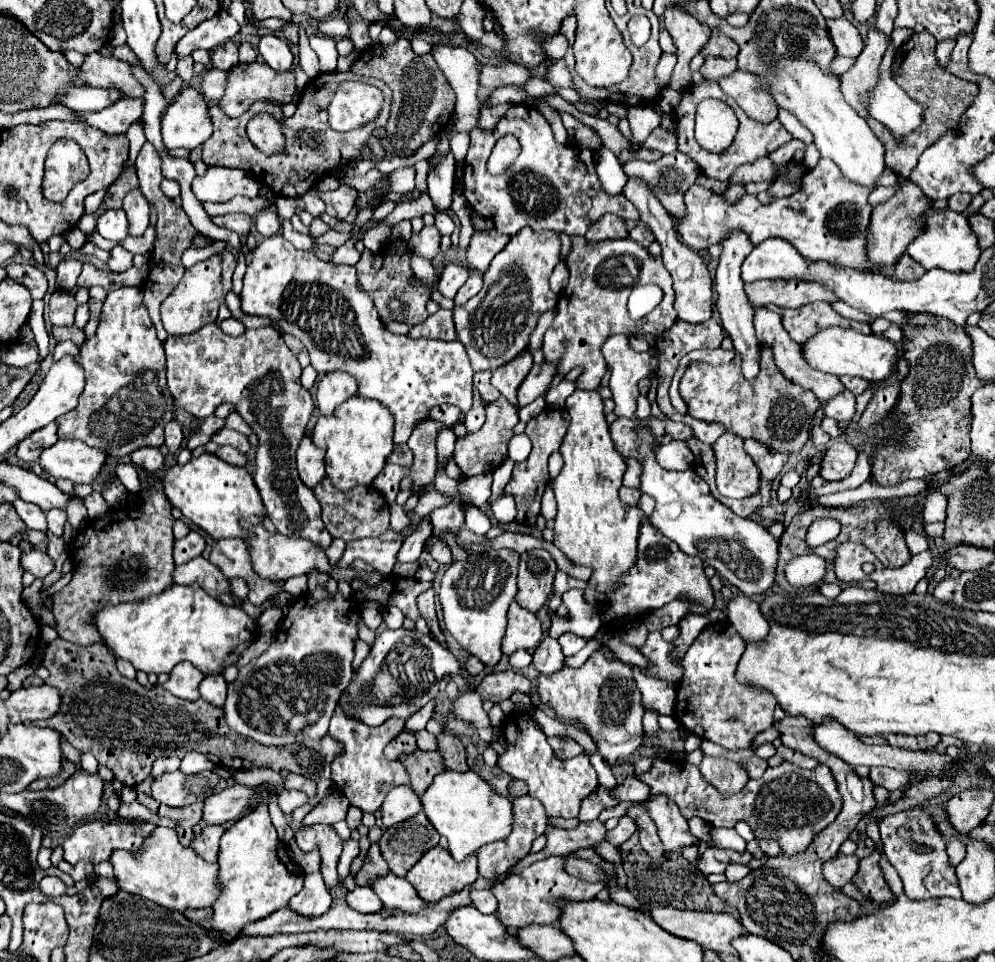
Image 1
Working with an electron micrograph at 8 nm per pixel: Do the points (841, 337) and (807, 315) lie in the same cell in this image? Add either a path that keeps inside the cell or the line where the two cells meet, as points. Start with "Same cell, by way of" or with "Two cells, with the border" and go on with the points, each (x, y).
Two cells, with the border (801, 345), (810, 336), (813, 336), (813, 333), (828, 326), (842, 326), (843, 328), (852, 328), (864, 334), (871, 333)

